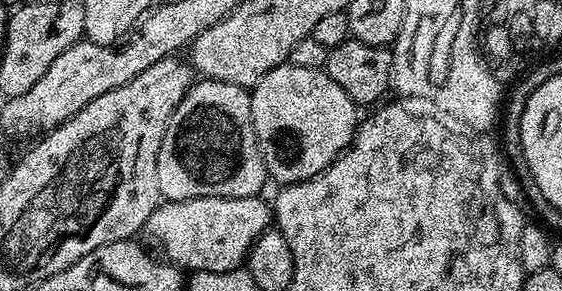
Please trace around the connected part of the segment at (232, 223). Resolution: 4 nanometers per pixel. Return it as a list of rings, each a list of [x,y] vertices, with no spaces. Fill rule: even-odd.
[[[198,196],[185,202],[161,201],[143,228],[161,246],[163,257],[188,272],[230,272],[245,265],[252,246],[270,229],[274,210],[260,196]]]

